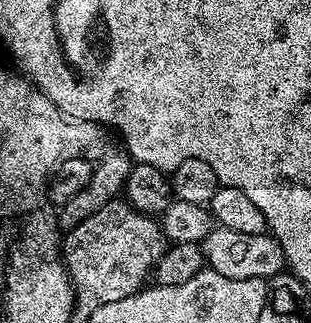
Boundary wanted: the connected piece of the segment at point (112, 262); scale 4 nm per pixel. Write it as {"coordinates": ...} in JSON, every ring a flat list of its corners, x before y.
{"coordinates":[[115,198,109,200,106,205,100,210,96,210,96,214,92,214,92,218,84,218,84,222,80,222,80,226,76,226,71,232,65,233,64,236,64,259,66,261,67,269,70,273,70,283,73,284,75,293,82,294,86,291,88,295,95,296,97,303,101,304,118,304,124,298,131,296,133,292,142,291,144,285,147,283,148,277,153,273,154,266,158,259,166,252,168,241,165,234,162,232,161,223,155,217,145,216,144,213,136,211,132,205,126,203,125,199]]}

